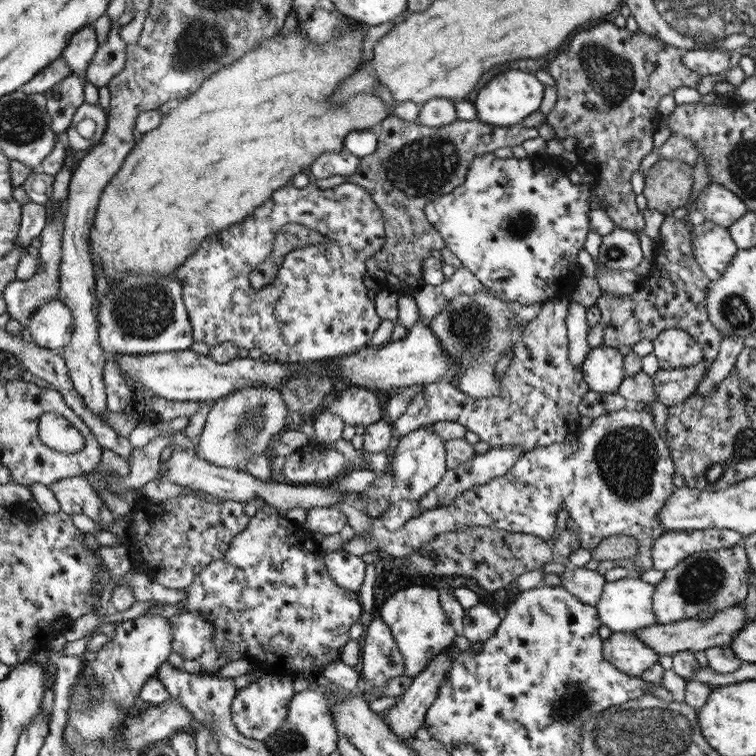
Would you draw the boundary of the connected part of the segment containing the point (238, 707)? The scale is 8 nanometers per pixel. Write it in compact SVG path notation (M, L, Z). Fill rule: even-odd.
M262 674L260 678L236 691L231 703L231 718L245 738L264 742L279 731L279 727L287 719L288 708L295 695L293 682L293 676Z

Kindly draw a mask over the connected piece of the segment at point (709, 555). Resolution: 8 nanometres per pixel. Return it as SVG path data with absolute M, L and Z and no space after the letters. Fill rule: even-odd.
M734 545L716 551L700 551L680 561L656 585L652 608L656 623L670 624L694 619L700 612L717 612L744 602L749 588L748 568L751 568L744 546Z

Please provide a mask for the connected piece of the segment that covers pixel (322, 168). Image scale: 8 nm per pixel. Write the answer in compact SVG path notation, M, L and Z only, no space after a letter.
M344 148L340 152L322 152L316 162L312 162L307 173L313 180L330 178L330 176L350 176L355 174L362 158Z

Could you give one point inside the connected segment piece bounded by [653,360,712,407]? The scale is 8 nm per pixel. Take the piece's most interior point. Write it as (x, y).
(671, 386)

